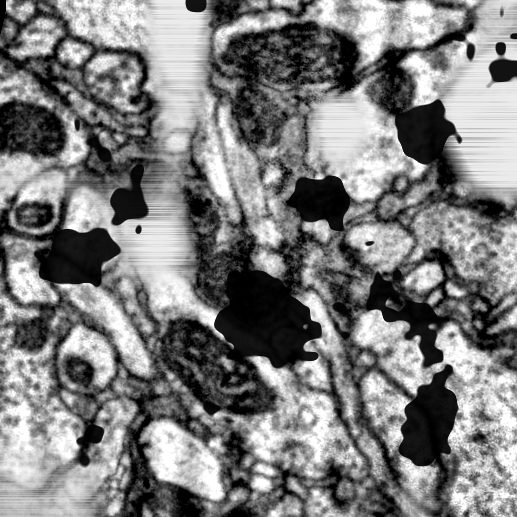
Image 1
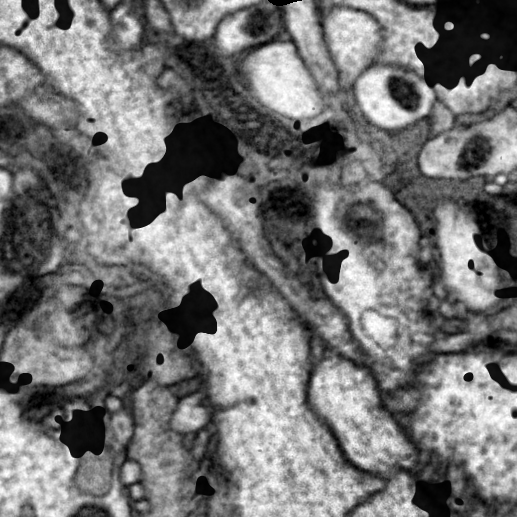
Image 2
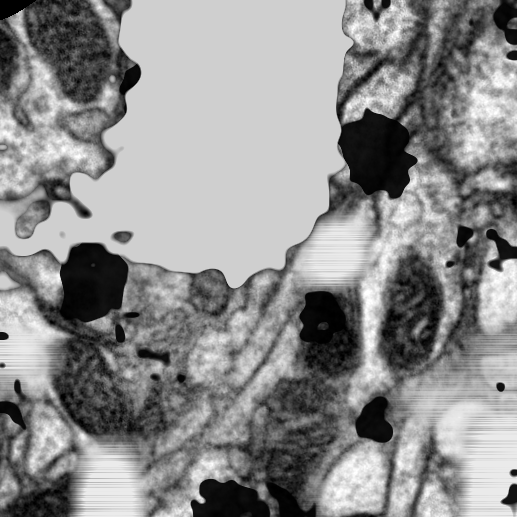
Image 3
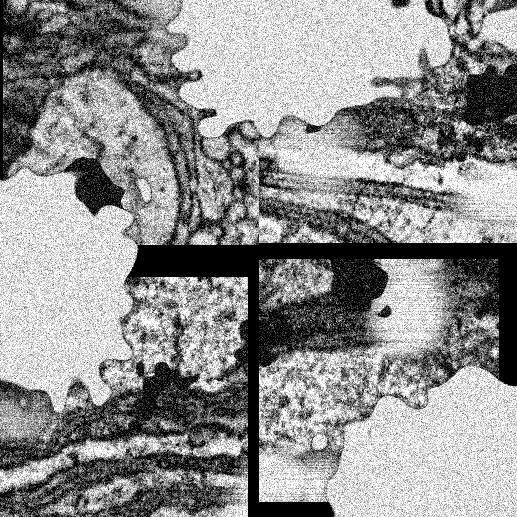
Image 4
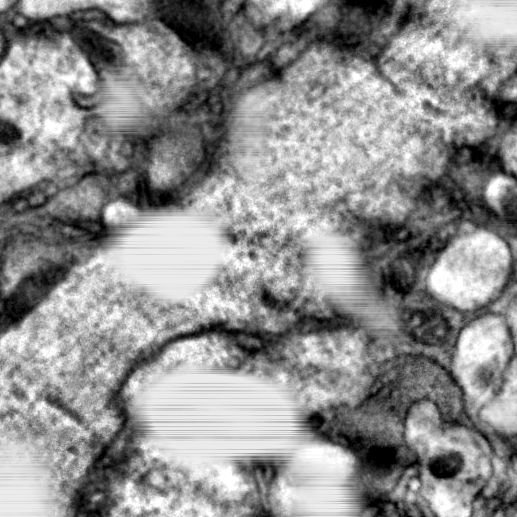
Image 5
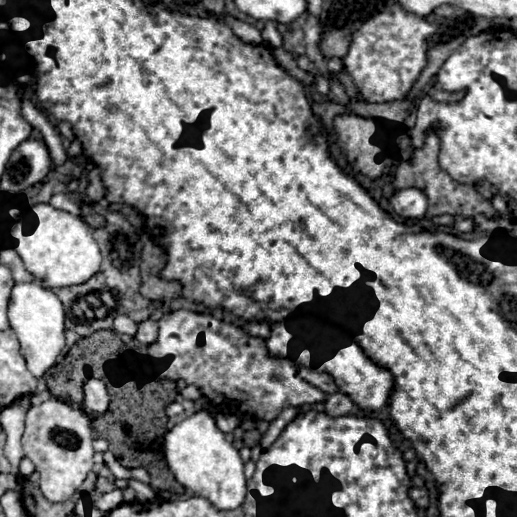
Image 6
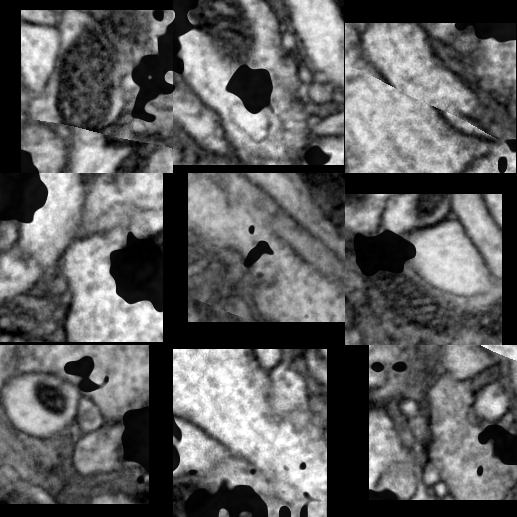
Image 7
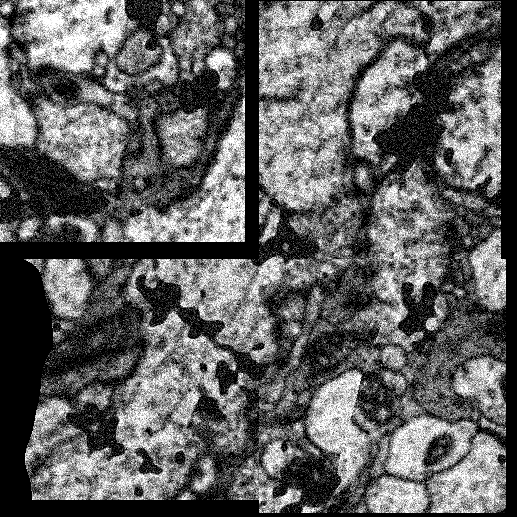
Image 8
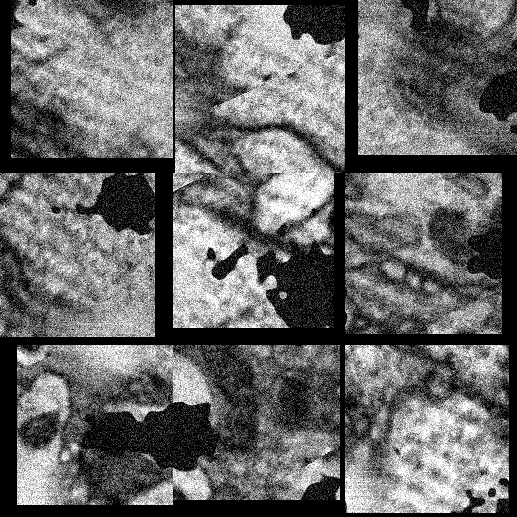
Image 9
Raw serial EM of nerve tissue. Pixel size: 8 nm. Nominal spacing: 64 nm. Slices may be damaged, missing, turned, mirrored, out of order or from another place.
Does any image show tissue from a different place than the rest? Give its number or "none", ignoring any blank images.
4

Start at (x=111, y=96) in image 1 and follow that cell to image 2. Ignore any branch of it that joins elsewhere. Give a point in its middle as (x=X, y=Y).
(x=128, y=29)

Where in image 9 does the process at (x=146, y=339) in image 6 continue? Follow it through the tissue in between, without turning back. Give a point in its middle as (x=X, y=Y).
(x=264, y=461)

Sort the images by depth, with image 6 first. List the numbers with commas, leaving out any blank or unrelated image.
6, 5, 8, 9, 2, 7, 3, 1

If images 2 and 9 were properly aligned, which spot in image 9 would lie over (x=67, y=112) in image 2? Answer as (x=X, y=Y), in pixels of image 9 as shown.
(x=66, y=0)

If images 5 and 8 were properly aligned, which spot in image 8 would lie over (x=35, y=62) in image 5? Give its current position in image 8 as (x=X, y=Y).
(x=52, y=16)

